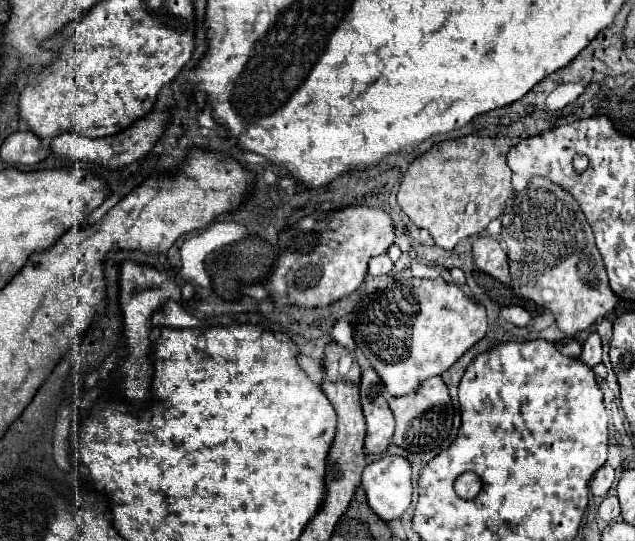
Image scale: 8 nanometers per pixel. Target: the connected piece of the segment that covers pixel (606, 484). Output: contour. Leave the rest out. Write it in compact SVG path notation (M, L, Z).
M603 465L595 475L593 475L593 483L591 483L591 493L595 497L605 497L611 489L615 481L615 473L613 473L613 467L611 465Z

